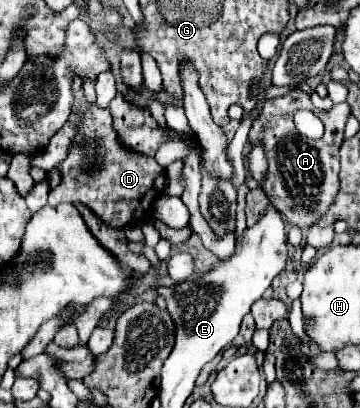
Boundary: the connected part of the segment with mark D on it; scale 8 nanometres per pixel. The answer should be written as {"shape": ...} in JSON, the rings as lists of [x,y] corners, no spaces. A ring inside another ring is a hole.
{"shape":[[[74,77],[72,113],[80,113],[82,121],[76,127],[76,137],[66,159],[58,165],[62,181],[54,191],[50,191],[48,205],[54,207],[64,201],[82,203],[90,207],[106,225],[116,229],[122,229],[134,221],[148,221],[152,217],[154,197],[158,197],[166,187],[166,169],[158,165],[154,157],[134,153],[122,145],[118,133],[114,133],[110,109],[102,109],[98,103],[88,103],[78,77]]]}

